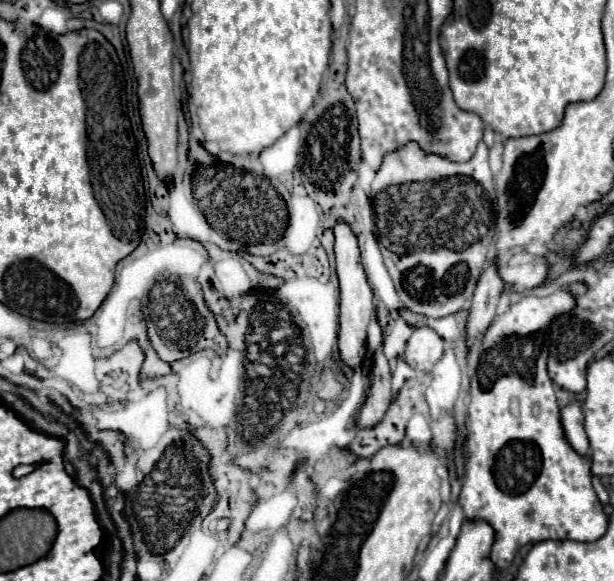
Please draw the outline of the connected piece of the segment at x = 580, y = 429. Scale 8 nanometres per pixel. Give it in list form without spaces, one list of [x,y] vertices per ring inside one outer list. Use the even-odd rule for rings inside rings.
[[[572,402],[572,404],[564,406],[560,420],[562,420],[562,428],[564,428],[566,438],[572,444],[572,448],[578,454],[588,454],[588,438],[584,434],[584,426],[582,426],[584,416],[582,416],[580,404],[578,402]]]

